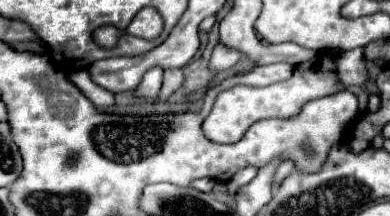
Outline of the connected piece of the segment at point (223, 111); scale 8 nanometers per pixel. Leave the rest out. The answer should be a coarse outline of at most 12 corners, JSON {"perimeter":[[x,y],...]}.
{"perimeter":[[318,52],[290,80],[224,90],[204,134],[238,142],[260,118],[294,118],[344,90],[336,52]]}

